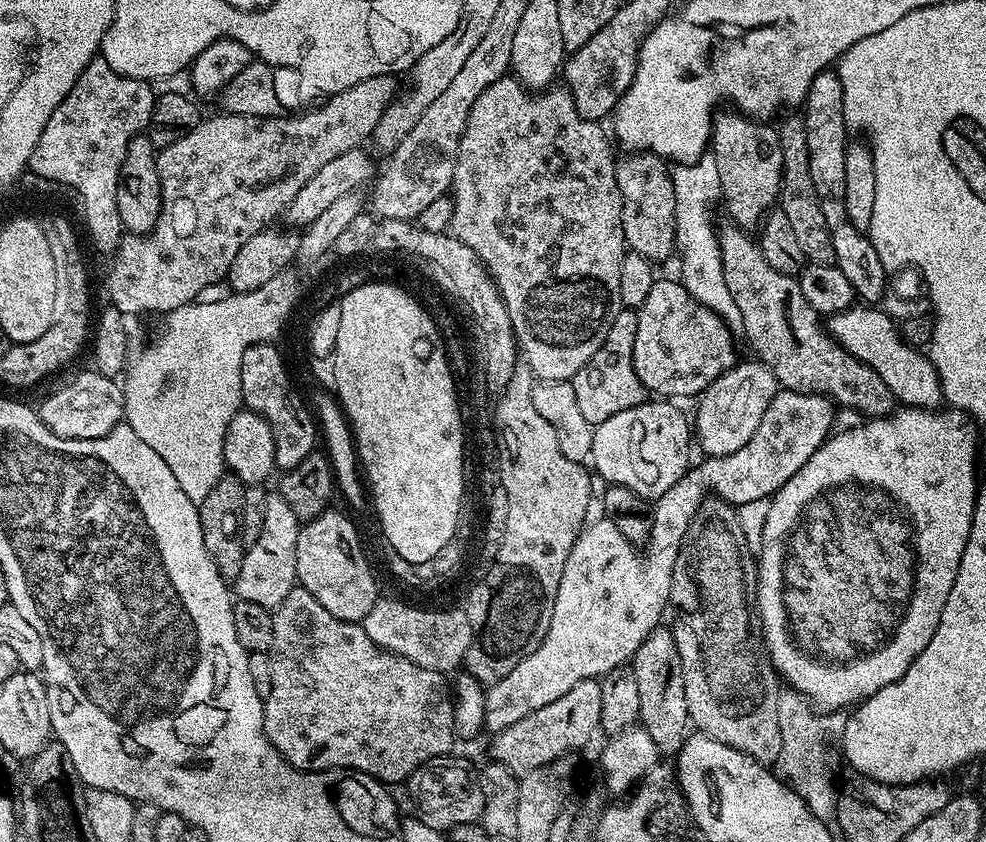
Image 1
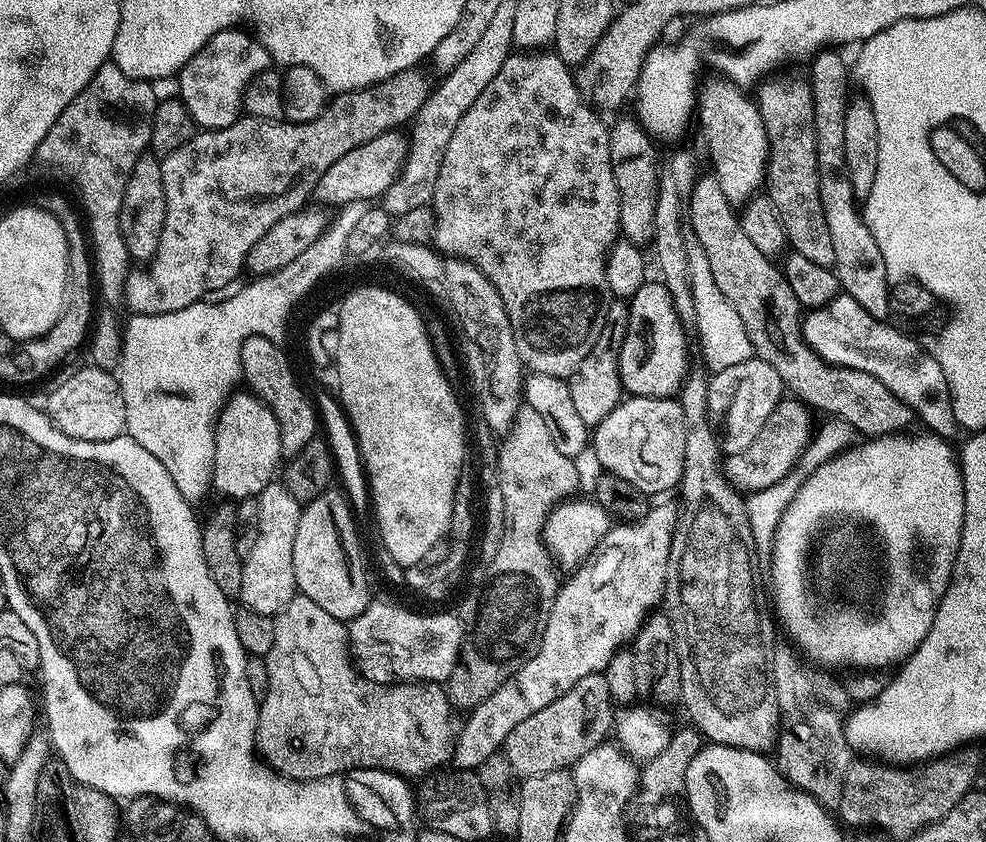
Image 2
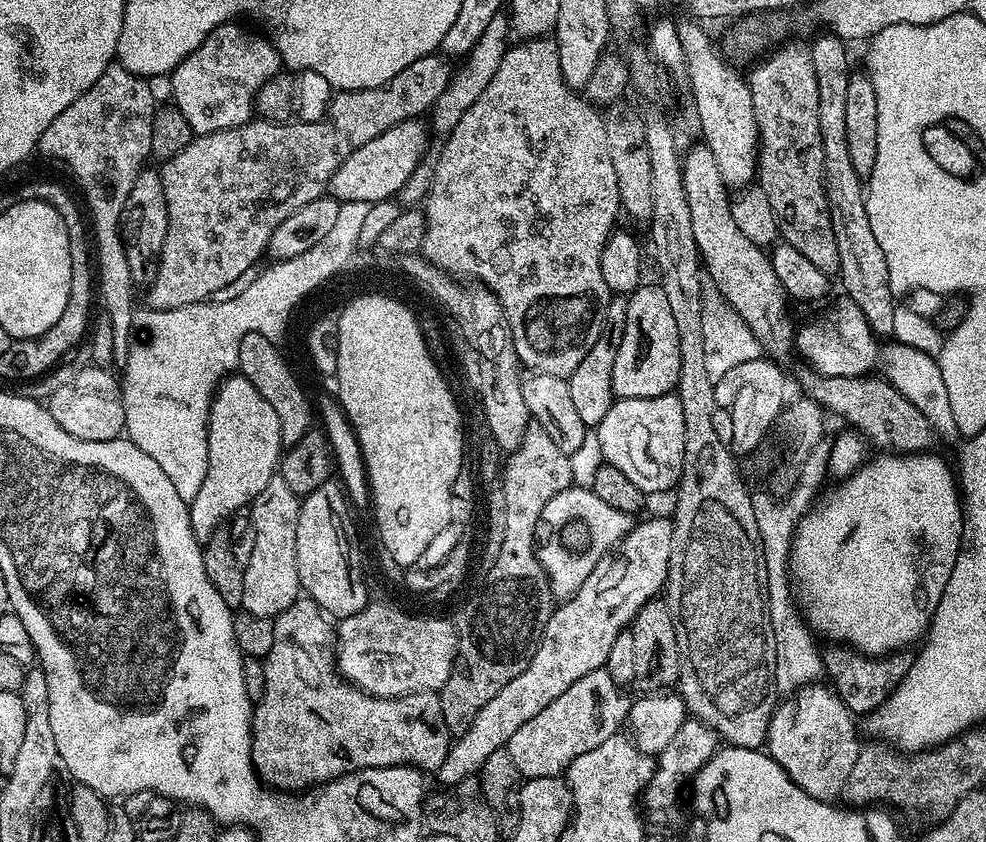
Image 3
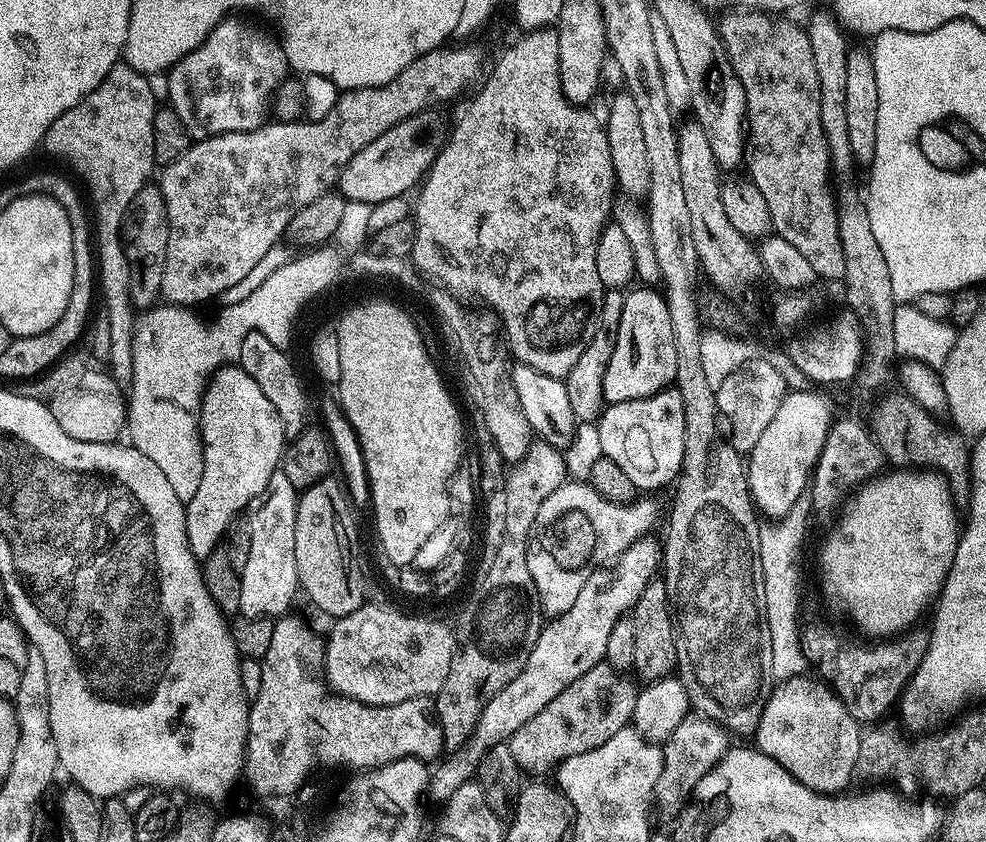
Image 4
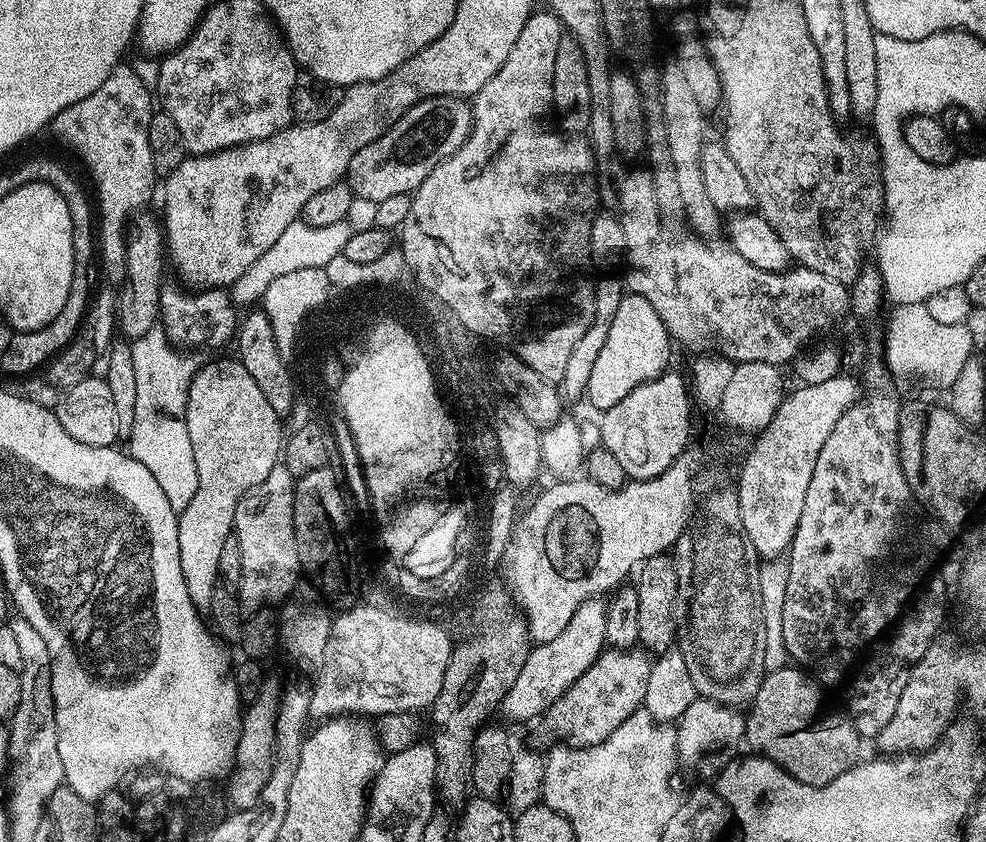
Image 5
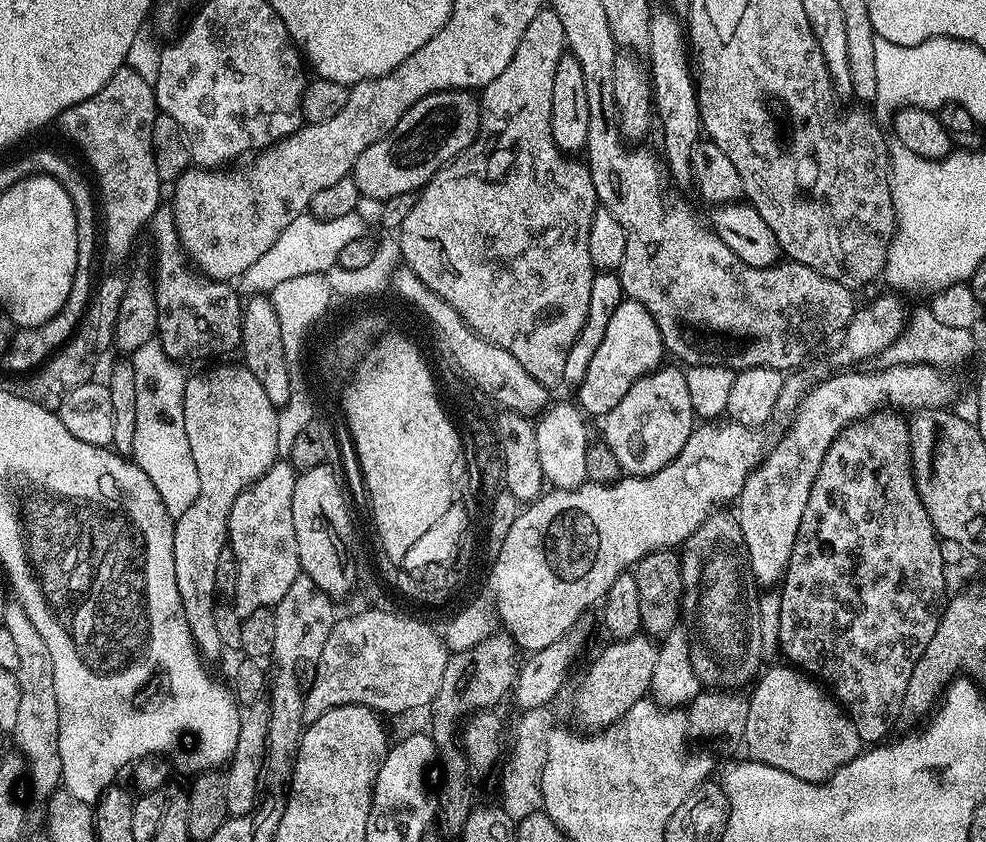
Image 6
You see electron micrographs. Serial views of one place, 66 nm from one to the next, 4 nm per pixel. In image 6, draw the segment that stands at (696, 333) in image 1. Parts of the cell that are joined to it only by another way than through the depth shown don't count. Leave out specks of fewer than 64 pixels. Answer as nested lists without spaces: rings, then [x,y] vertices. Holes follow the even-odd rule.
[[[627,298],[621,300],[614,314],[610,314],[606,335],[598,345],[593,360],[590,361],[590,370],[586,370],[586,374],[580,379],[579,407],[589,417],[604,417],[607,412],[614,410],[614,406],[618,406],[618,402],[622,402],[626,390],[630,390],[634,382],[661,367],[663,360],[660,359],[665,359],[665,356],[662,334],[654,318],[650,318],[650,310],[646,310],[642,302],[634,302]]]

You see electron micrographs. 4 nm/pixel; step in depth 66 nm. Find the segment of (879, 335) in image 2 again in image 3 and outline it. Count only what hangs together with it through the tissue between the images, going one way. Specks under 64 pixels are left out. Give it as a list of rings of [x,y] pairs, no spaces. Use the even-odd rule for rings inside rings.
[[[841,297],[824,314],[795,333],[795,351],[809,363],[813,371],[828,377],[867,375],[880,358],[880,340],[865,315],[848,297]],[[890,343],[882,352],[880,364],[883,377],[892,384],[903,397],[907,398],[911,405],[930,422],[933,431],[940,434],[944,441],[952,444],[961,441],[960,431],[954,422],[954,414],[951,413],[950,394],[947,393],[946,382],[943,381],[939,361],[931,354],[910,345]]]

